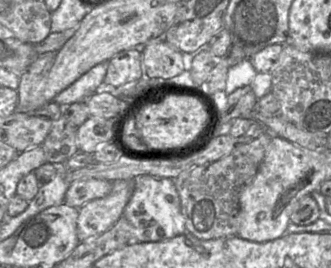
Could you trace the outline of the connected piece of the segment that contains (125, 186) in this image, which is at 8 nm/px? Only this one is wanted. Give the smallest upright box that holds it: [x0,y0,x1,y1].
[77,180,134,242]

